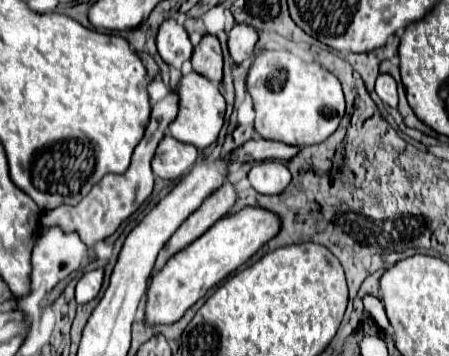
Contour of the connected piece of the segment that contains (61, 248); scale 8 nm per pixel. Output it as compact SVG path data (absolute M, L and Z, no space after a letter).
M48 228L38 236L32 250L30 292L46 286L52 290L60 280L78 270L88 256L88 248L78 234L66 234L60 228Z

